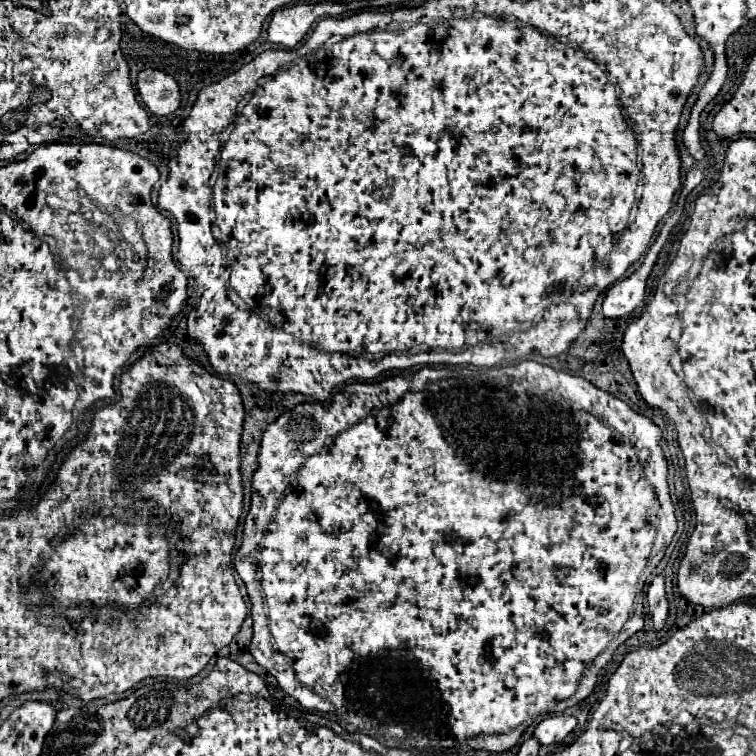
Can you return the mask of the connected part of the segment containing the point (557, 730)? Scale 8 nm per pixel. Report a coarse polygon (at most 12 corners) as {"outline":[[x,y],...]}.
{"outline":[[550,716],[536,726],[540,744],[560,742],[576,728],[574,716]]}

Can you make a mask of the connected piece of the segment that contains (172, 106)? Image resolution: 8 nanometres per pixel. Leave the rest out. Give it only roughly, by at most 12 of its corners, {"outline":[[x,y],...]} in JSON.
{"outline":[[154,68],[138,74],[138,94],[156,116],[180,106],[176,80]]}

